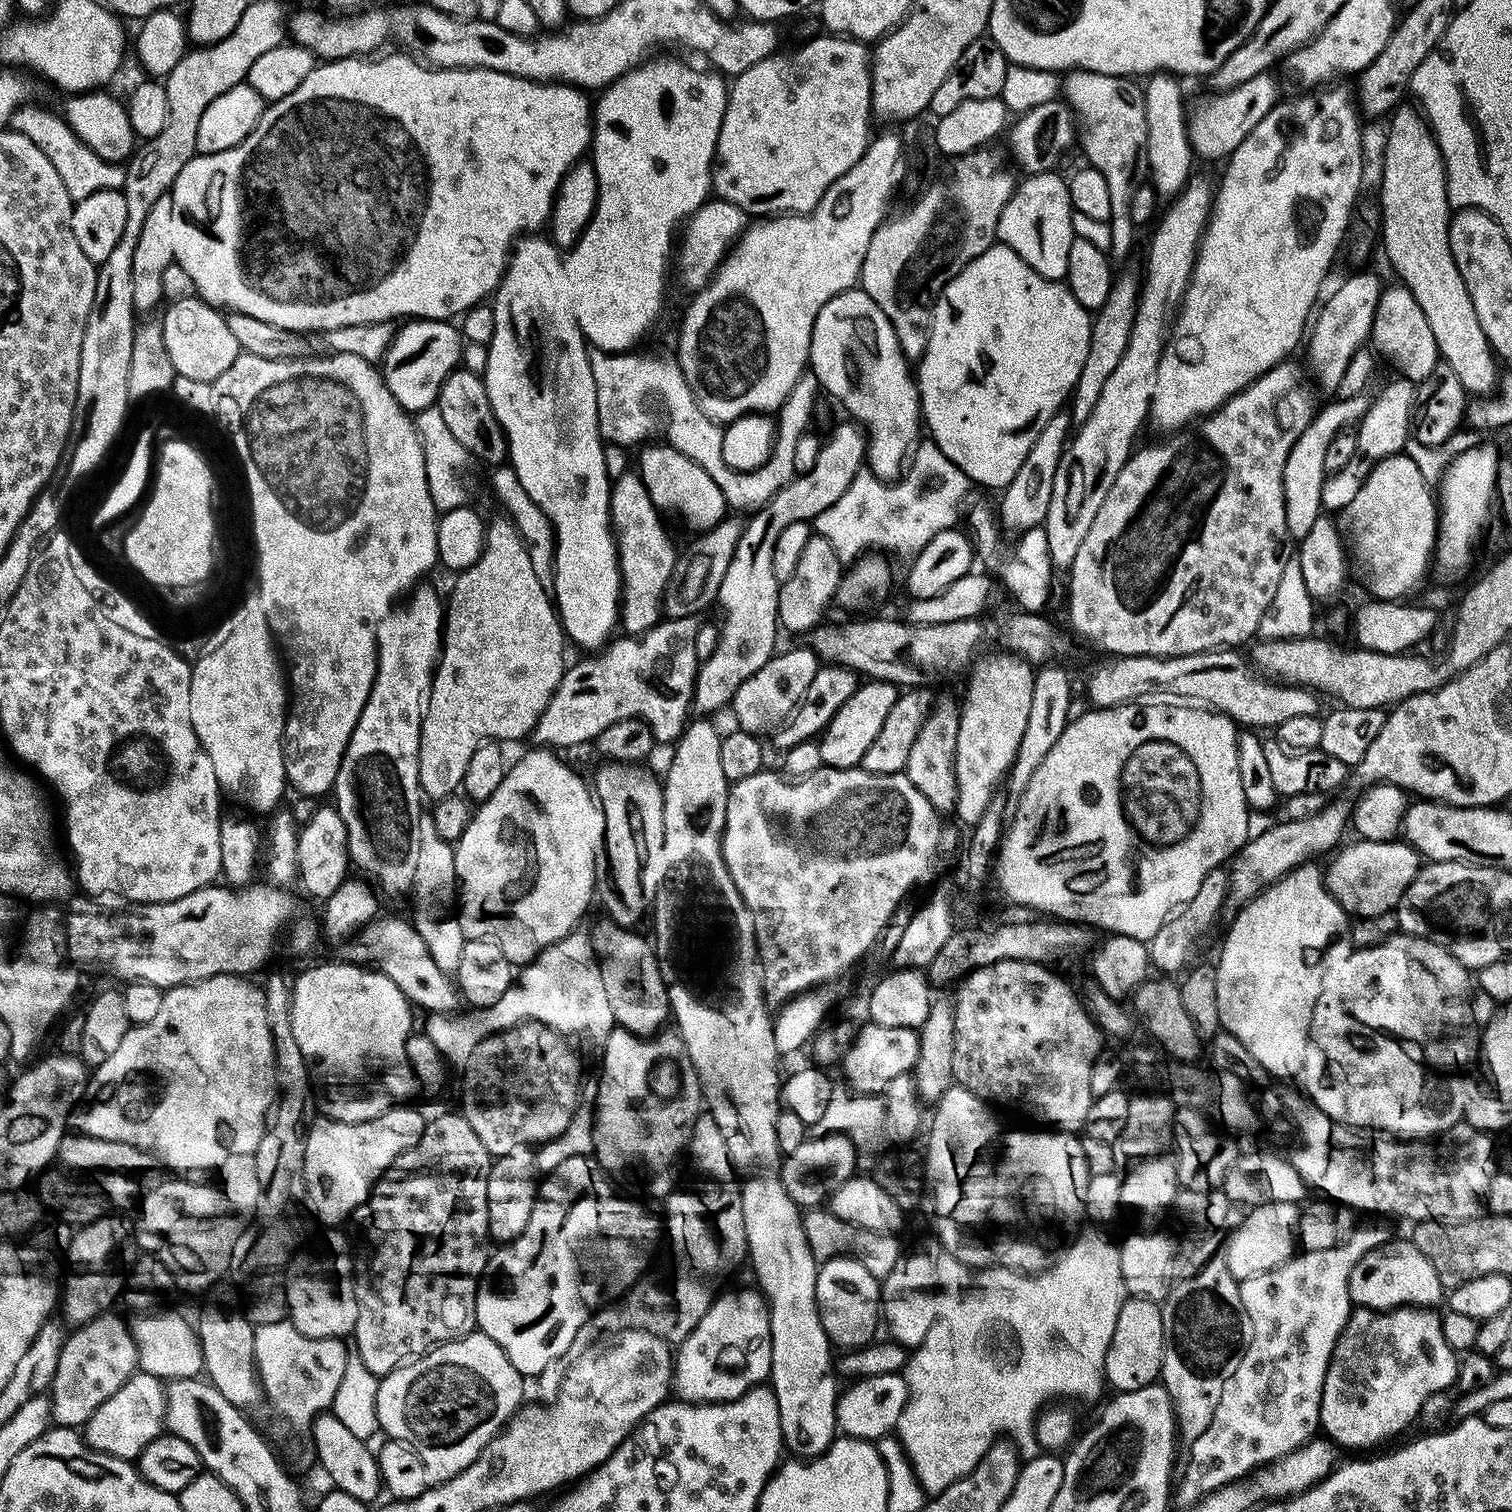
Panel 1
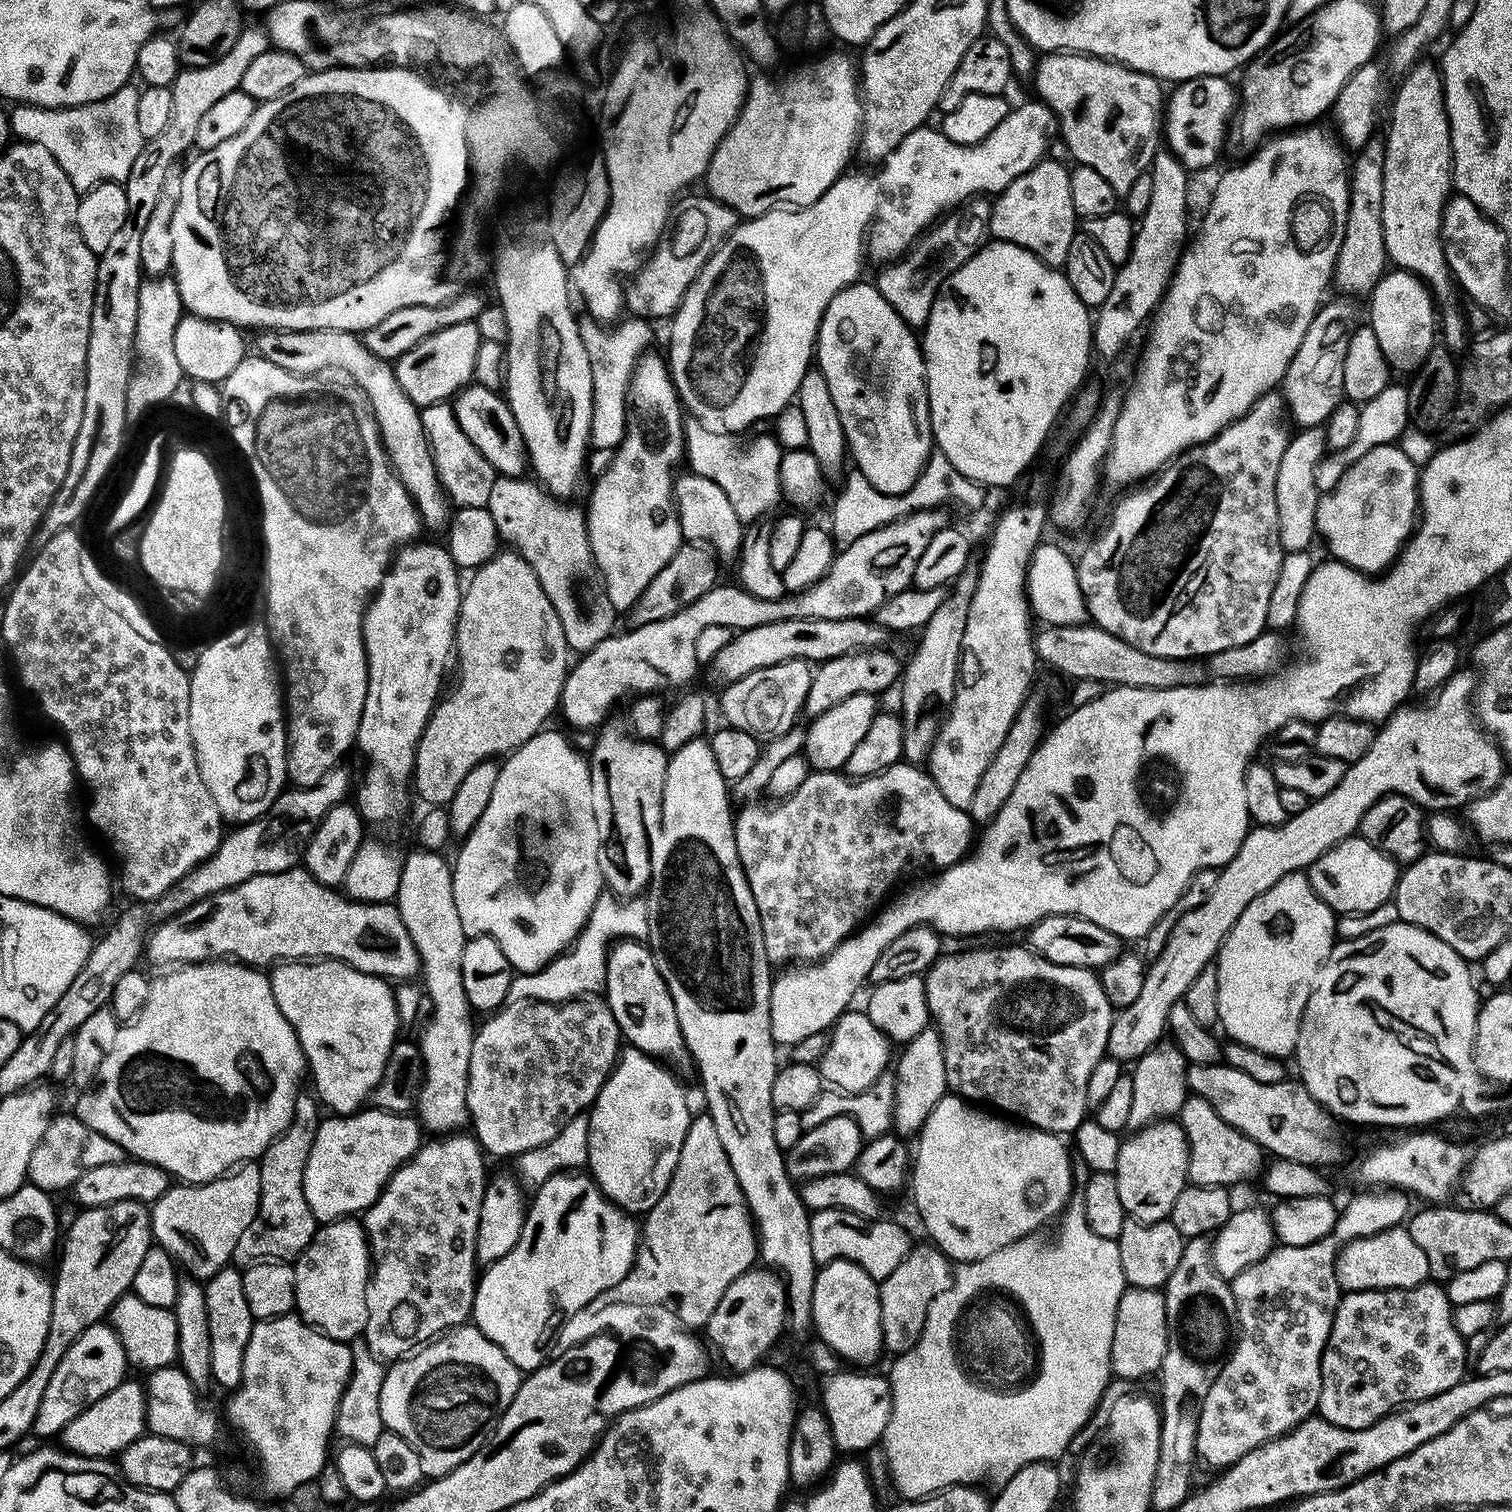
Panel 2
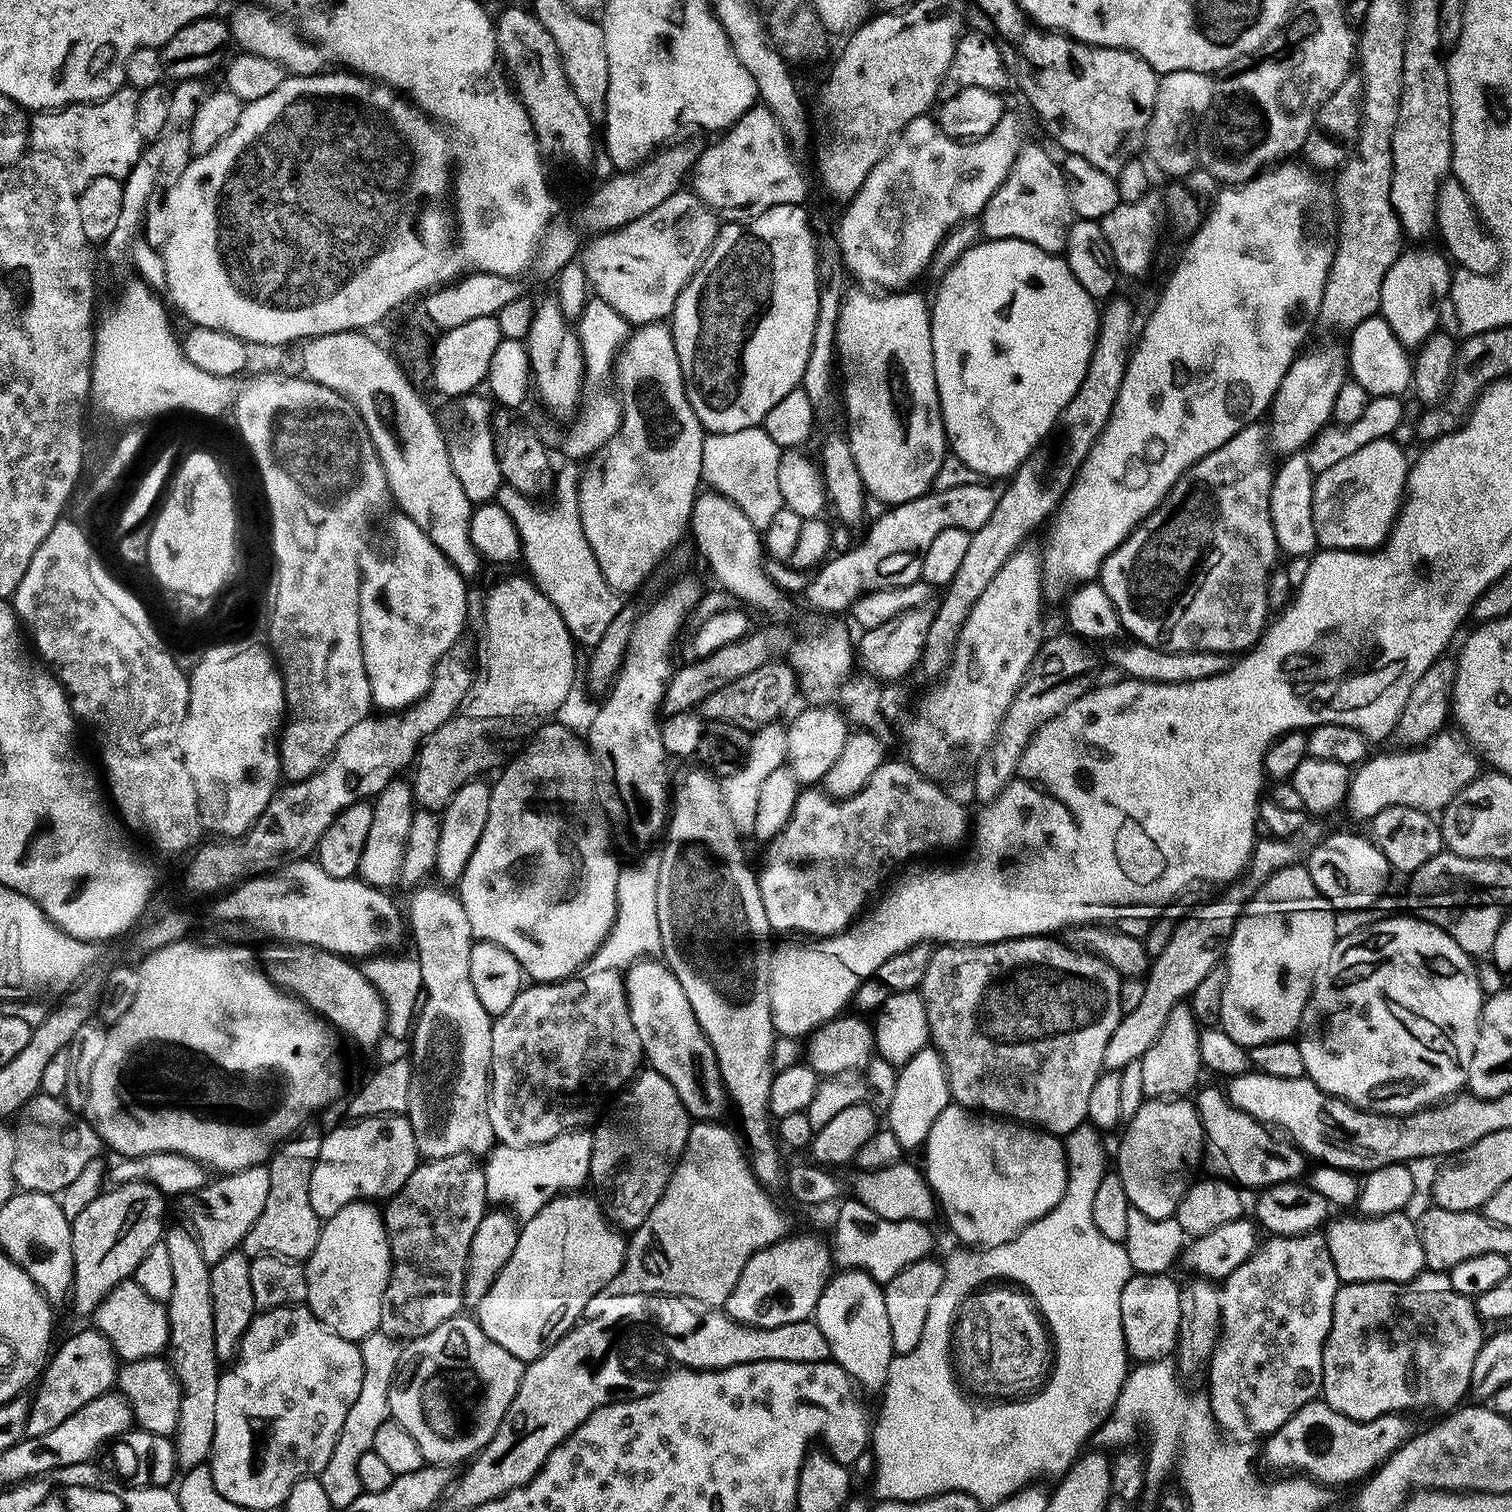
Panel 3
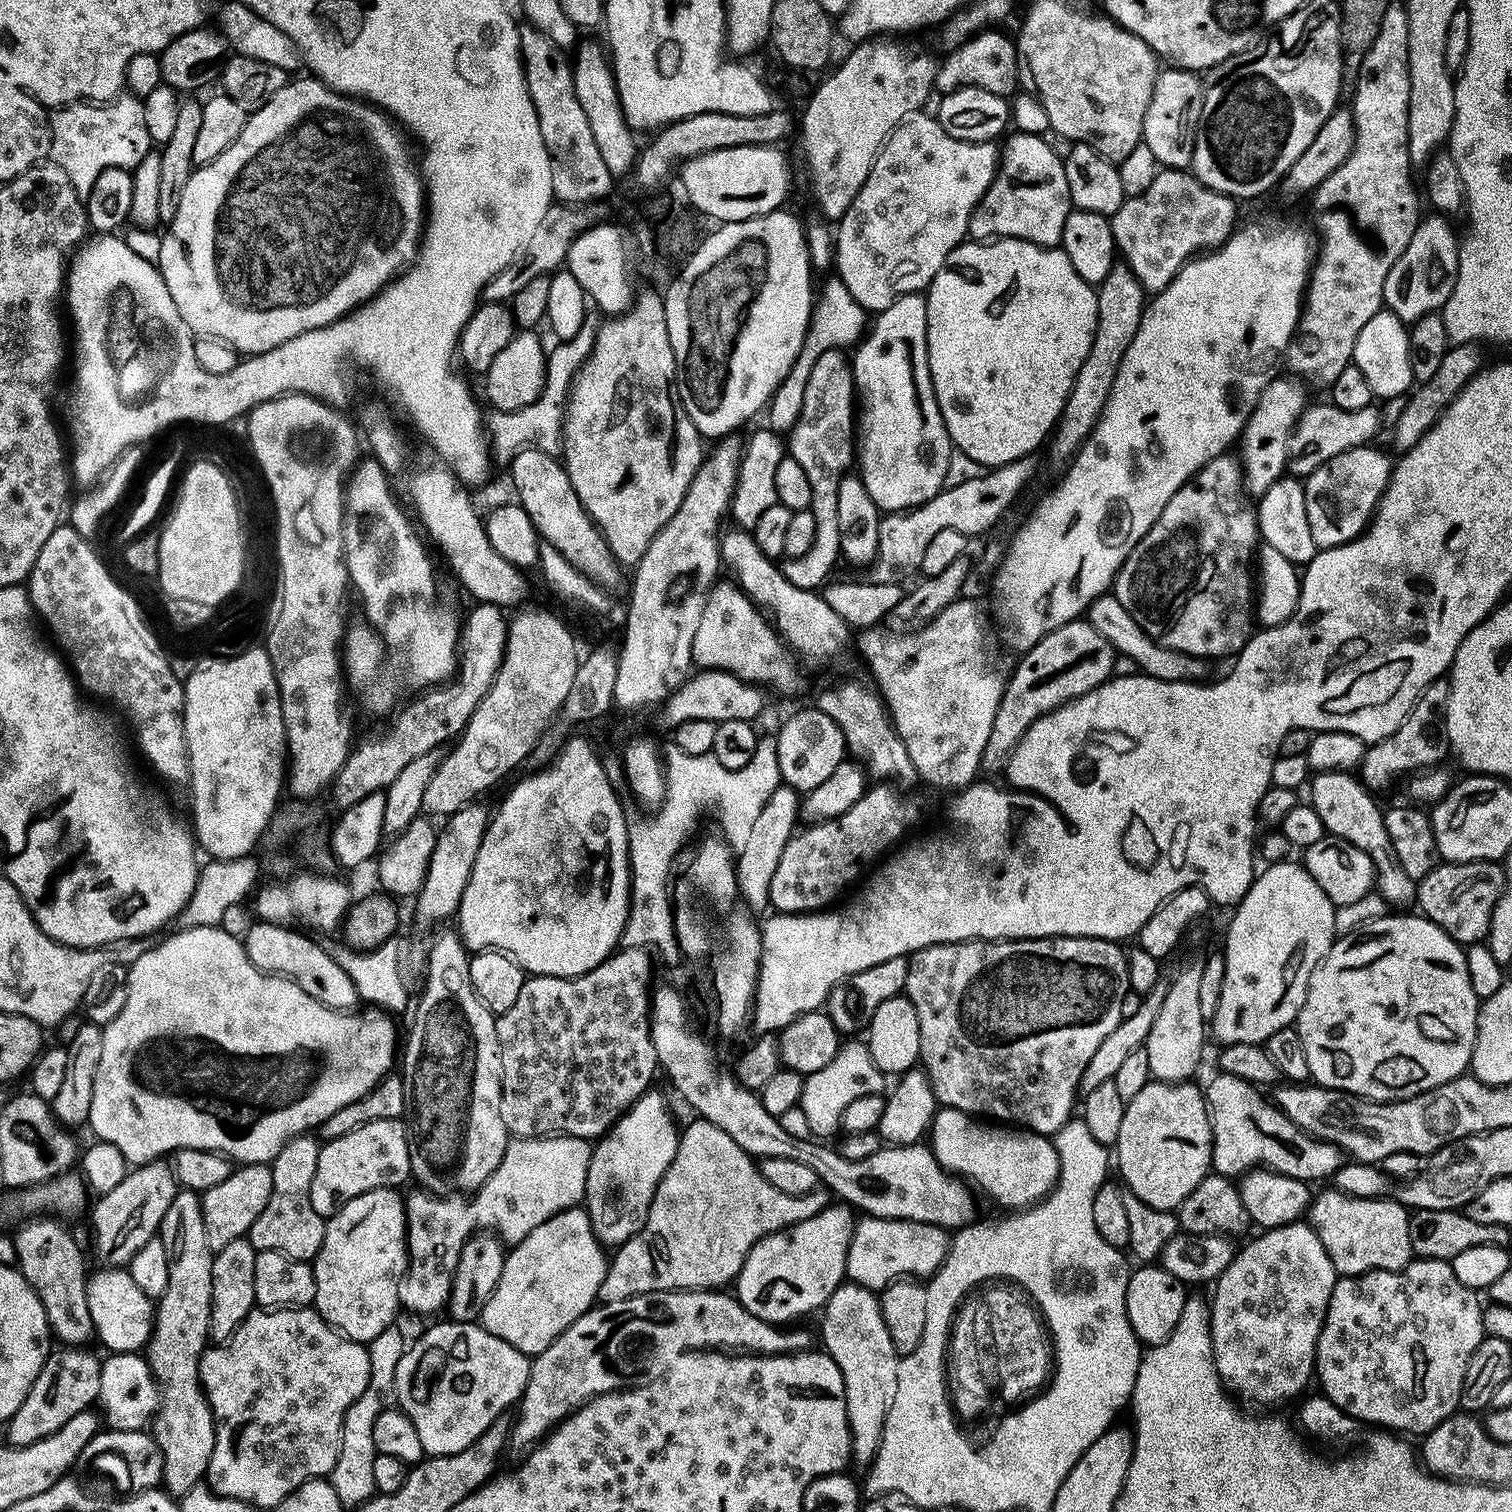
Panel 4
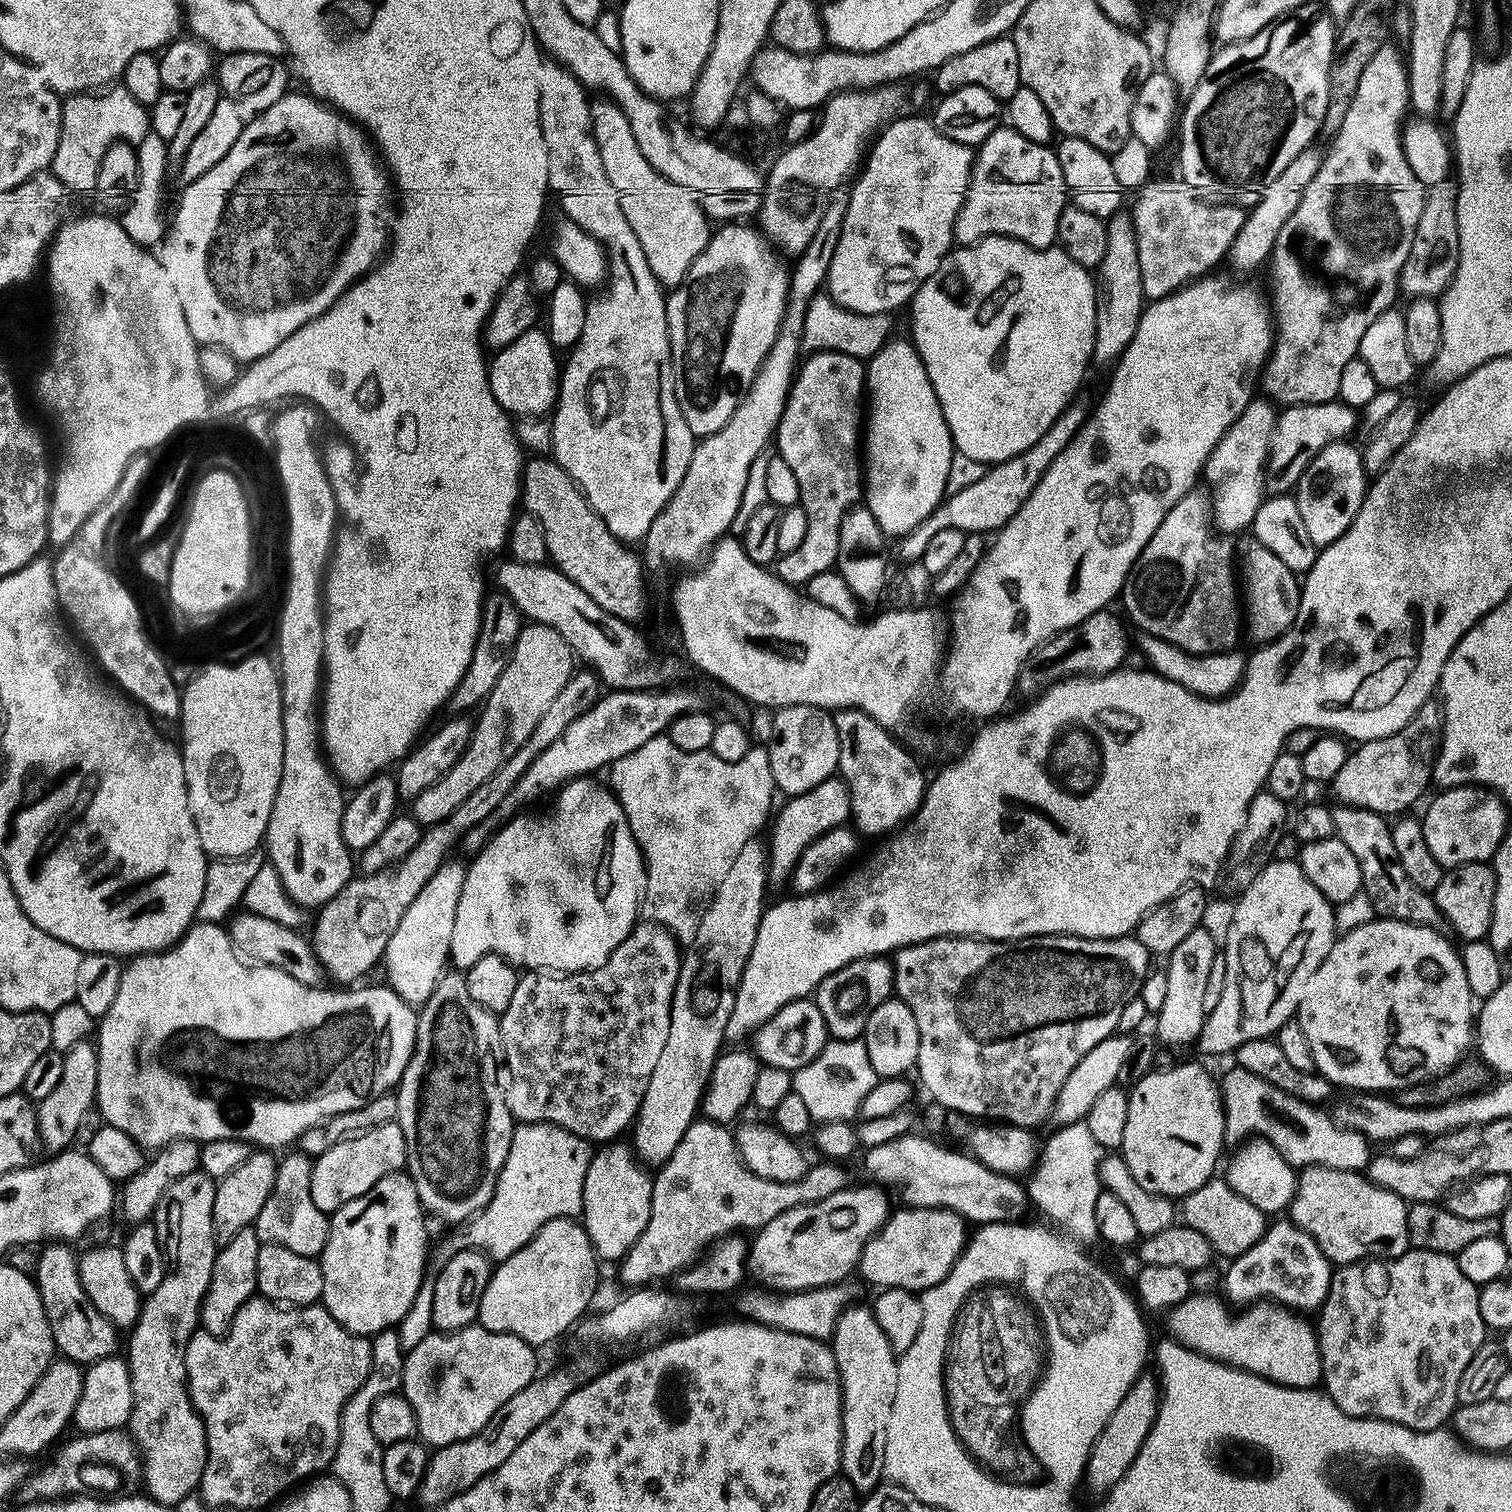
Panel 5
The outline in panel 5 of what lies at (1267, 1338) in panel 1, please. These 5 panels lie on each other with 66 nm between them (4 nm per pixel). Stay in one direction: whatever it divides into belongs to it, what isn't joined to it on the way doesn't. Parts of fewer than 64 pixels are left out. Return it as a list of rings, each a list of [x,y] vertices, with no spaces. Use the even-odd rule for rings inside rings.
[[[1288,1218],[1273,1220],[1276,1221],[1273,1224],[1271,1221],[1265,1227],[1262,1238],[1258,1238],[1258,1242],[1254,1242],[1254,1246],[1250,1246],[1250,1250],[1246,1250],[1241,1256],[1231,1257],[1229,1264],[1232,1265],[1228,1269],[1225,1267],[1222,1272],[1222,1292],[1223,1290],[1225,1292],[1223,1295],[1226,1297],[1227,1303],[1232,1306],[1275,1302],[1301,1314],[1315,1313],[1324,1305],[1324,1299],[1330,1290],[1334,1265],[1322,1254],[1322,1250],[1316,1245],[1314,1238],[1310,1238],[1310,1234],[1306,1234],[1306,1230],[1302,1230]]]

